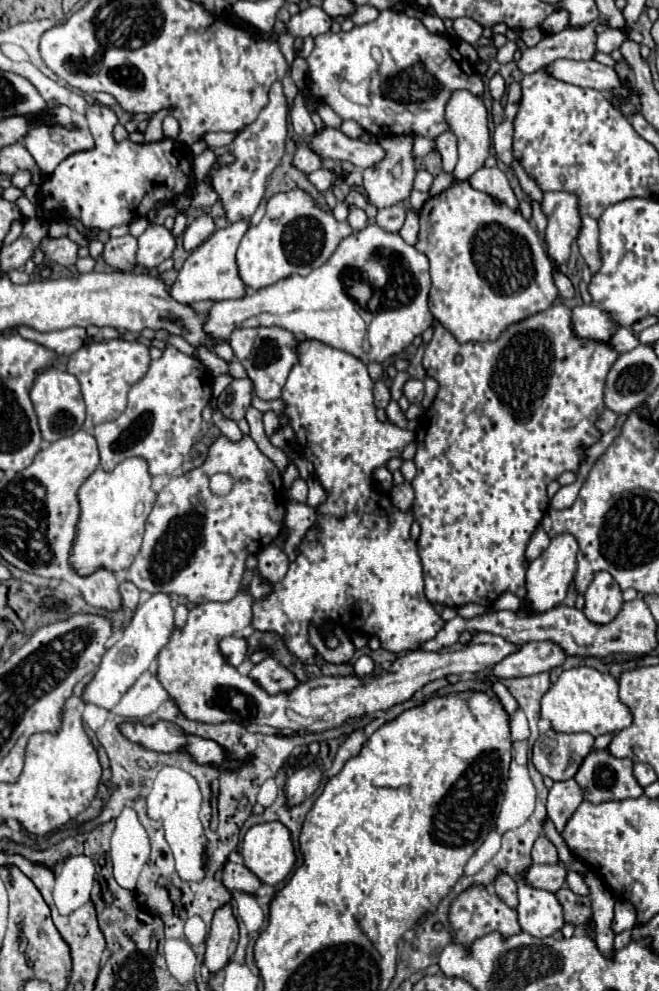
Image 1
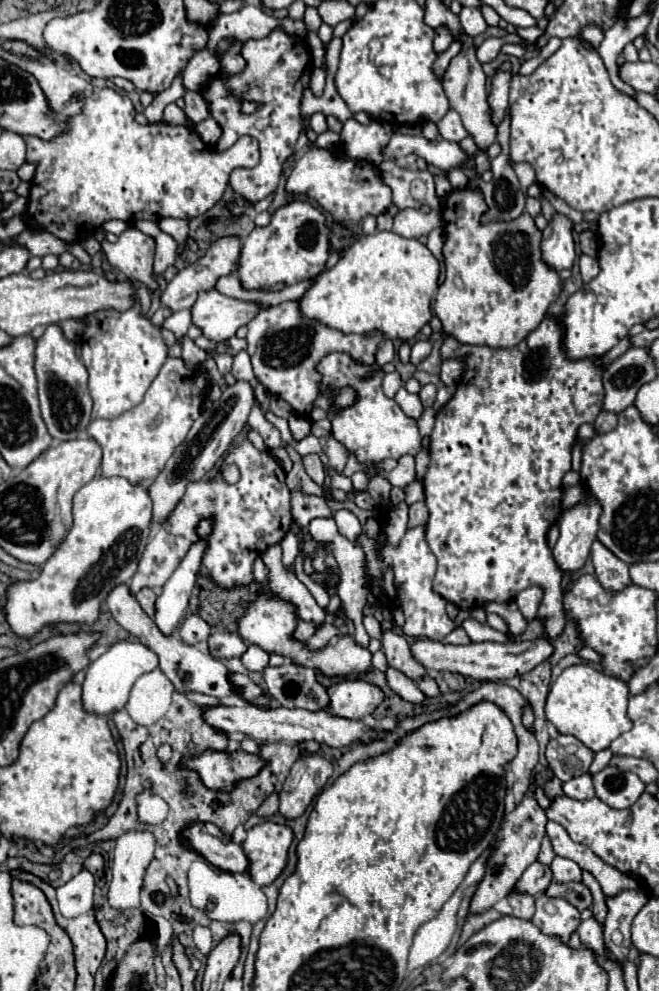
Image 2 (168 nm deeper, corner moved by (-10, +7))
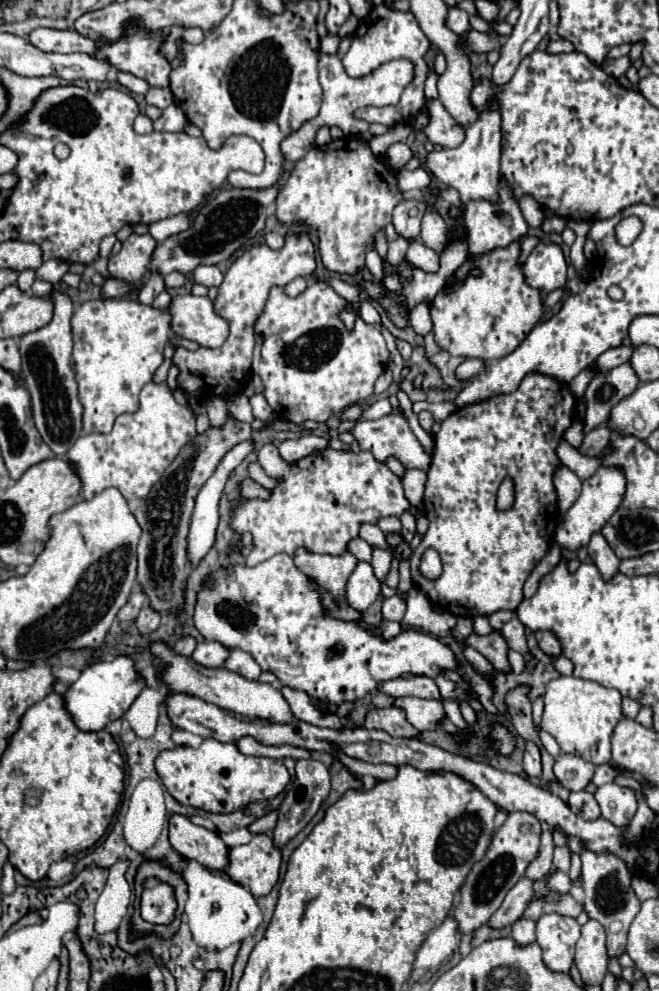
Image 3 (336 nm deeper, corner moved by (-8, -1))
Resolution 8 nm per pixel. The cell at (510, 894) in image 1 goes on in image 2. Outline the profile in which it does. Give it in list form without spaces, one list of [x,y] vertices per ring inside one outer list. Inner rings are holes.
[[[512,890],[508,894],[508,902],[512,906],[512,914],[524,920],[530,920],[534,916],[534,896],[530,894],[520,894],[516,890]]]

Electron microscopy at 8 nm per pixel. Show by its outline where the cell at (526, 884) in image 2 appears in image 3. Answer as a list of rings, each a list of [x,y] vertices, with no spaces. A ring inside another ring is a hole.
[[[520,878],[518,884],[506,894],[502,906],[490,916],[488,926],[502,930],[502,928],[514,924],[518,918],[522,918],[522,912],[530,900],[532,900],[532,880]]]

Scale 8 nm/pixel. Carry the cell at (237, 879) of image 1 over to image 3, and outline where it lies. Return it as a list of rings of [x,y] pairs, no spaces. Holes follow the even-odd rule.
[[[172,814],[168,828],[170,828],[170,844],[180,856],[192,858],[208,870],[226,868],[228,846],[216,832],[192,824],[182,814]]]

